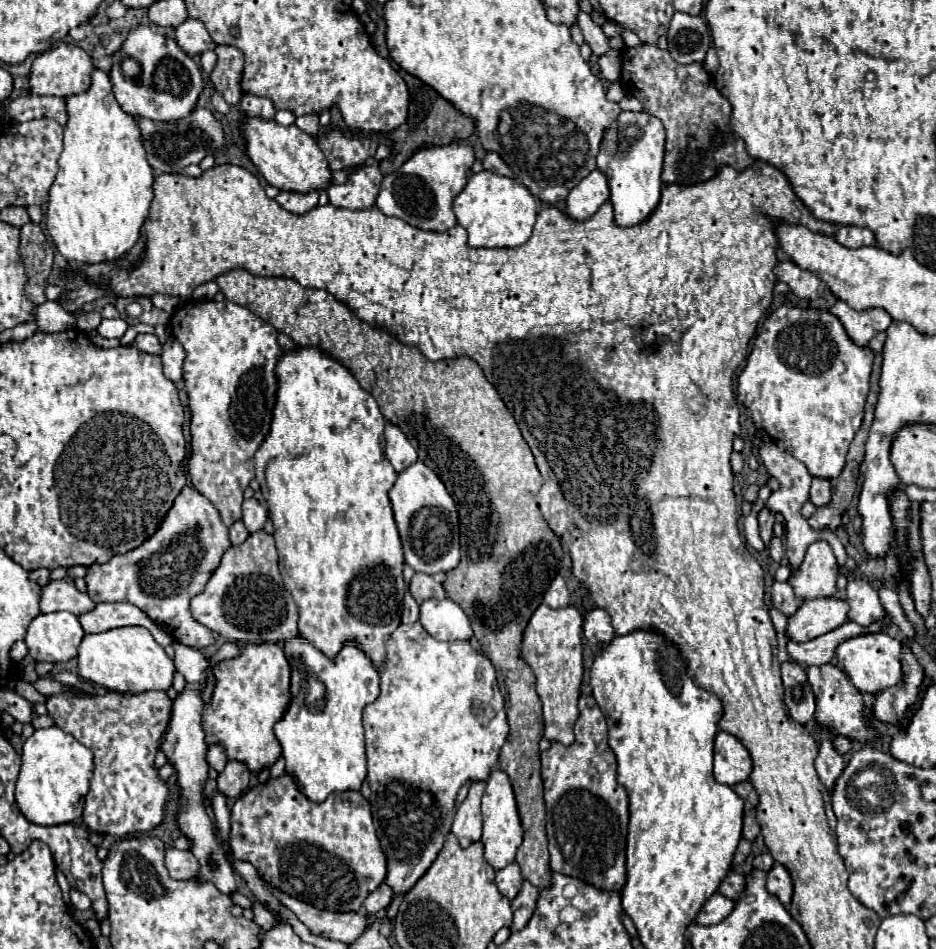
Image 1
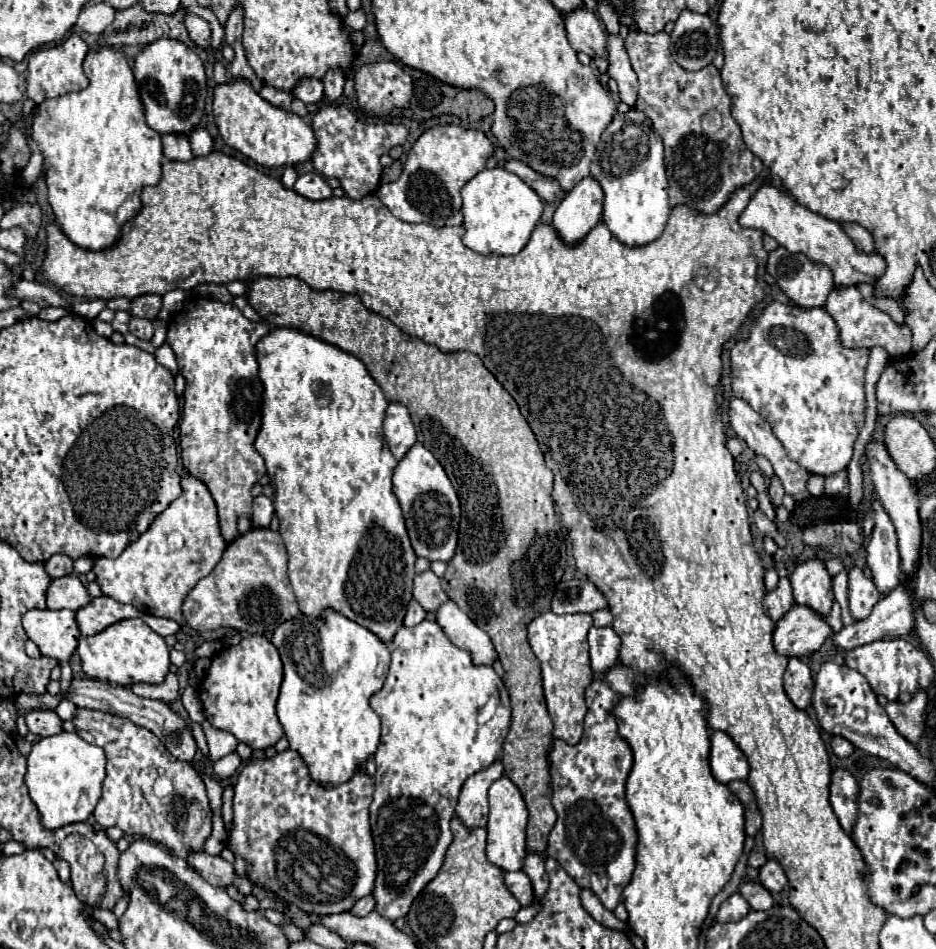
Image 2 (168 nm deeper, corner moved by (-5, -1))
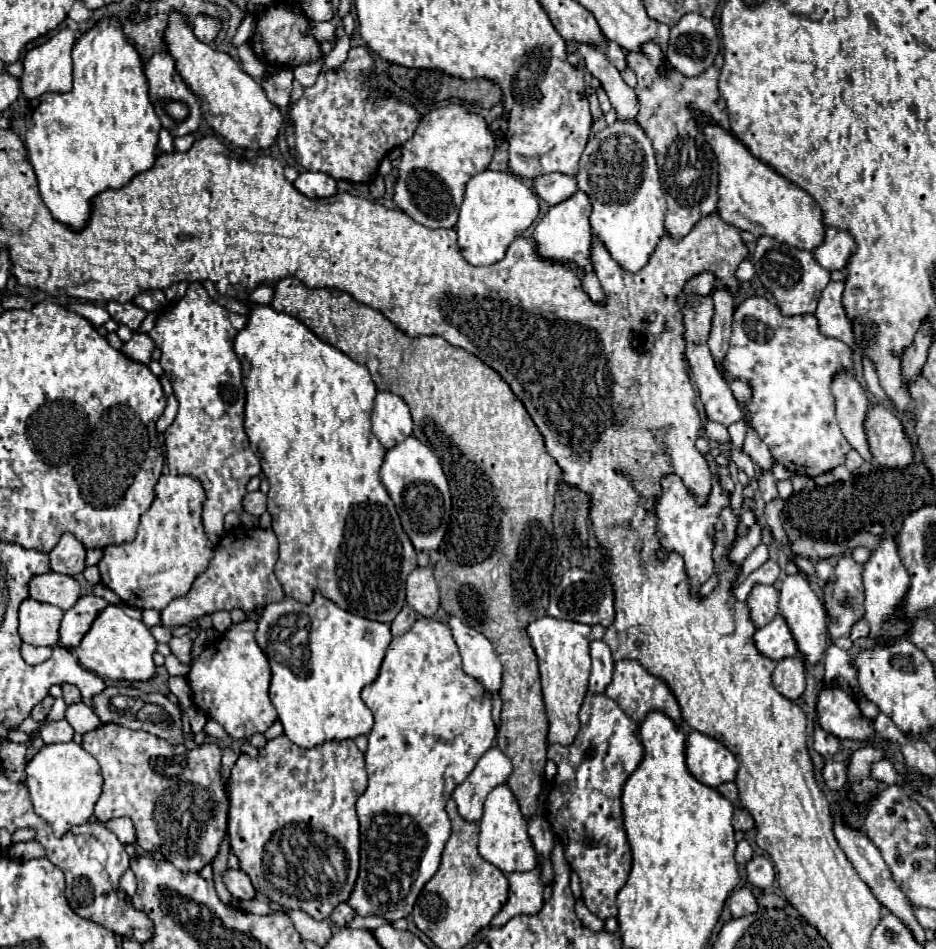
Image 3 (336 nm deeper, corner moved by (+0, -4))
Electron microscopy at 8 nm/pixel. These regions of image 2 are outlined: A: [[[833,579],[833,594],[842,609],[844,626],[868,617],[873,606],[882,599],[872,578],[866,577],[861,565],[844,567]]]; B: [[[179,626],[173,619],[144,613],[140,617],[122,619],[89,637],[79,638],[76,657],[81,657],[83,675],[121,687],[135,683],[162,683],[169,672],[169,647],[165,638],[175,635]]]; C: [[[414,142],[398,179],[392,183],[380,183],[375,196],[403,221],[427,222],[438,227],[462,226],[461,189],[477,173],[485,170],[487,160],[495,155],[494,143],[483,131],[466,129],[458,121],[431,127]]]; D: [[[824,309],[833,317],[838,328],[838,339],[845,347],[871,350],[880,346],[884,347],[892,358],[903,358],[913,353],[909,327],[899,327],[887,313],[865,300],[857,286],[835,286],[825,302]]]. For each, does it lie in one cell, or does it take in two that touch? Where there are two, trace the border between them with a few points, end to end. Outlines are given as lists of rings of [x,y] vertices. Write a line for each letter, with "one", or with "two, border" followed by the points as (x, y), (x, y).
A: two, border (847, 567), (848, 610), (856, 620)
B: two, border (139, 617), (152, 628), (164, 638)
C: one
D: one

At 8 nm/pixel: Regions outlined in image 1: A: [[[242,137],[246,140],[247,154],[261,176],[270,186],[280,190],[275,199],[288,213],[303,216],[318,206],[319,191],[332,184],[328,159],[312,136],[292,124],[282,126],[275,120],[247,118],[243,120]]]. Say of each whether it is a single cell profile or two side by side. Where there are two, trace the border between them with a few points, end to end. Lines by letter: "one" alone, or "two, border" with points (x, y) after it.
A: two, border (280, 191), (286, 190), (300, 193), (307, 193), (312, 190), (318, 191)

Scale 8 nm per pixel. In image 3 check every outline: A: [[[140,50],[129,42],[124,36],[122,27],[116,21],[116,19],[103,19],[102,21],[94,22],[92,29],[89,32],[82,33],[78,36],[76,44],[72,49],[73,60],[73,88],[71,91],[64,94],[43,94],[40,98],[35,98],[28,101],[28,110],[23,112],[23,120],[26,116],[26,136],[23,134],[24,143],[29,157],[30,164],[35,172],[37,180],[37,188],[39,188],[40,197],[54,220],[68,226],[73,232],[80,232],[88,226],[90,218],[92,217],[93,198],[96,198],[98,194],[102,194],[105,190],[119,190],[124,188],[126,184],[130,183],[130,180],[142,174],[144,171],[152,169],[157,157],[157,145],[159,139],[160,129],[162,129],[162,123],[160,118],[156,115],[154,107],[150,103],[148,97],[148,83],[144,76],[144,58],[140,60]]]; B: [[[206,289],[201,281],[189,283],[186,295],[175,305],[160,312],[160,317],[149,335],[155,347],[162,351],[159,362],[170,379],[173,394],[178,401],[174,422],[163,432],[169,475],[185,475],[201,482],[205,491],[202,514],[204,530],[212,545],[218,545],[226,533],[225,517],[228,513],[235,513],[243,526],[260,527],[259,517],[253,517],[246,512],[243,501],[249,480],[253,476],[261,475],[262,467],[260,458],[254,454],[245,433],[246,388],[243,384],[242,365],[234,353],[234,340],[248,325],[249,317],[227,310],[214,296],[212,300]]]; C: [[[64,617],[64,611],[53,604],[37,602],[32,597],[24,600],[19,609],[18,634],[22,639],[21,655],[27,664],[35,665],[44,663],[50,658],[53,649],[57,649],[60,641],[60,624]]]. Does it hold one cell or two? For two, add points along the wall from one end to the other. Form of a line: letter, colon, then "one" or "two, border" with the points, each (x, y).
A: one
B: one
C: two, border (23, 643), (44, 645), (52, 649)

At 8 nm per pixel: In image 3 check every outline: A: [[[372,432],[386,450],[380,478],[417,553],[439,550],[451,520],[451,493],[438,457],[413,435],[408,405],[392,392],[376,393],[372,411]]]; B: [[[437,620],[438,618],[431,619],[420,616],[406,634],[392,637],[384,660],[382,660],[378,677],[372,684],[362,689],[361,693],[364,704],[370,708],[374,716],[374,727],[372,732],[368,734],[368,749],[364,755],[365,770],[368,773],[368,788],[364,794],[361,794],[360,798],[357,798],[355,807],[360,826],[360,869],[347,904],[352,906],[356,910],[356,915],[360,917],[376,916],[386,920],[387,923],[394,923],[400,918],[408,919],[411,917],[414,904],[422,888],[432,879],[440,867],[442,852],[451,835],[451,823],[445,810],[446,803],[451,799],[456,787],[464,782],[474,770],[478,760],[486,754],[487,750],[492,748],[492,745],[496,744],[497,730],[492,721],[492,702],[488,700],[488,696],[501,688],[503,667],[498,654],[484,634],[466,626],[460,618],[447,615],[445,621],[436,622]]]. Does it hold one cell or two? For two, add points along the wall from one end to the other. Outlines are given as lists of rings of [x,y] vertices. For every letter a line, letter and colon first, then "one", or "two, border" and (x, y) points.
A: two, border (412, 435), (399, 443), (386, 450)
B: two, border (445, 620), (459, 653), (462, 669), (474, 677), (490, 693)

